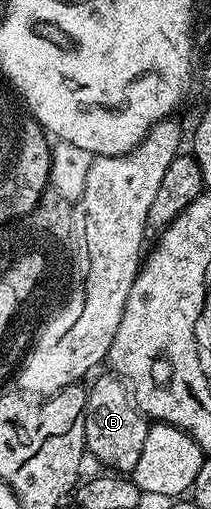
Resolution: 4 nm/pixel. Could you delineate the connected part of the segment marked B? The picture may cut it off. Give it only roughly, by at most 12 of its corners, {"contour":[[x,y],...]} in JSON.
{"contour":[[101,376],[85,398],[85,447],[132,473],[150,421],[124,379]]}

